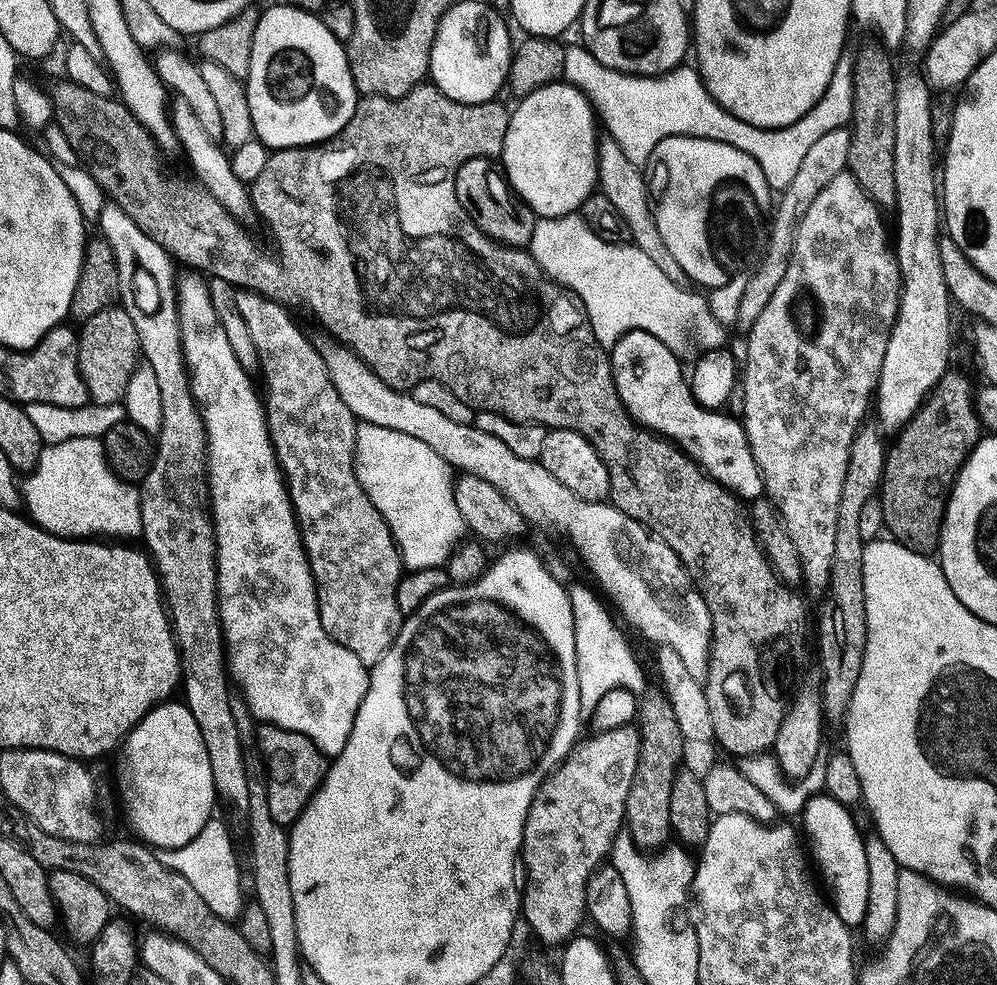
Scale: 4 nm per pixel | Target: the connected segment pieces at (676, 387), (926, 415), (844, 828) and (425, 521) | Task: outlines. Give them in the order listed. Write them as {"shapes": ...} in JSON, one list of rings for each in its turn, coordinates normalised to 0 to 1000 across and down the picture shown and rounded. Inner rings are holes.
{"shapes":[[[[629,337],[619,349],[613,350],[614,382],[618,385],[618,398],[624,404],[628,416],[642,434],[682,452],[683,457],[697,471],[701,471],[735,504],[746,510],[763,507],[767,503],[766,482],[763,481],[760,469],[752,457],[750,438],[739,423],[725,417],[710,417],[698,410],[694,391],[688,385],[688,378],[686,382],[686,374],[678,361],[681,360],[675,354],[669,353],[661,343],[651,337]]],[[[952,376],[890,460],[885,495],[888,501],[895,499],[887,512],[887,532],[894,547],[922,564],[935,566],[942,561],[955,493],[984,446],[977,393],[965,379]]],[[[825,806],[811,811],[804,825],[804,834],[806,832],[806,845],[810,848],[809,860],[813,872],[816,877],[818,872],[818,877],[835,905],[832,917],[847,939],[852,944],[859,944],[866,939],[873,920],[873,879],[870,877],[868,850],[863,850],[863,841],[854,826],[856,825],[851,818],[843,816],[831,806]]],[[[362,429],[357,450],[357,480],[371,510],[375,510],[383,526],[387,526],[401,556],[401,563],[405,566],[406,578],[422,581],[446,576],[462,555],[465,542],[467,544],[467,531],[457,509],[458,488],[453,474],[439,461],[435,461],[435,457],[431,457],[427,449],[419,449],[419,445],[399,441],[383,432]]]]}

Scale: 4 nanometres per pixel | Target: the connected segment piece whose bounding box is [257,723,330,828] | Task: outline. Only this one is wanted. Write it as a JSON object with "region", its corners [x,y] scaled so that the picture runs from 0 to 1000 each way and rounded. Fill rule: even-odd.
{"region":[[[264,734],[259,743],[259,758],[270,775],[270,789],[275,793],[269,799],[271,826],[279,838],[291,841],[309,819],[318,801],[324,796],[331,779],[325,764],[318,761],[313,751],[295,742],[283,741],[273,735]],[[278,770],[288,770],[289,775]],[[276,792],[284,796],[276,796]]]}

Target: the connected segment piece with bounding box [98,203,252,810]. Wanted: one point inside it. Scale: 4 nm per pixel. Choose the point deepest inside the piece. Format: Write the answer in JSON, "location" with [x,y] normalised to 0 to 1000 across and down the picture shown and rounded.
{"location":[177,523]}

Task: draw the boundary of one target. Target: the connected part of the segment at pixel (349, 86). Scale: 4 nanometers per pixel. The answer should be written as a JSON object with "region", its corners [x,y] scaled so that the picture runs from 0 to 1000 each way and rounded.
{"region":[[[292,6],[273,8],[270,12],[266,11],[264,15],[262,15],[261,21],[259,22],[259,35],[255,35],[255,55],[251,63],[247,88],[249,92],[251,116],[254,117],[256,141],[264,145],[270,152],[308,150],[314,146],[324,146],[330,142],[334,142],[339,135],[343,132],[347,132],[347,128],[357,119],[357,109],[361,106],[363,101],[361,94],[357,92],[357,84],[353,78],[346,46],[341,45],[339,39],[335,39],[335,35],[331,35],[331,30],[327,30],[324,19],[322,19],[320,15],[304,12],[302,8]]]}

